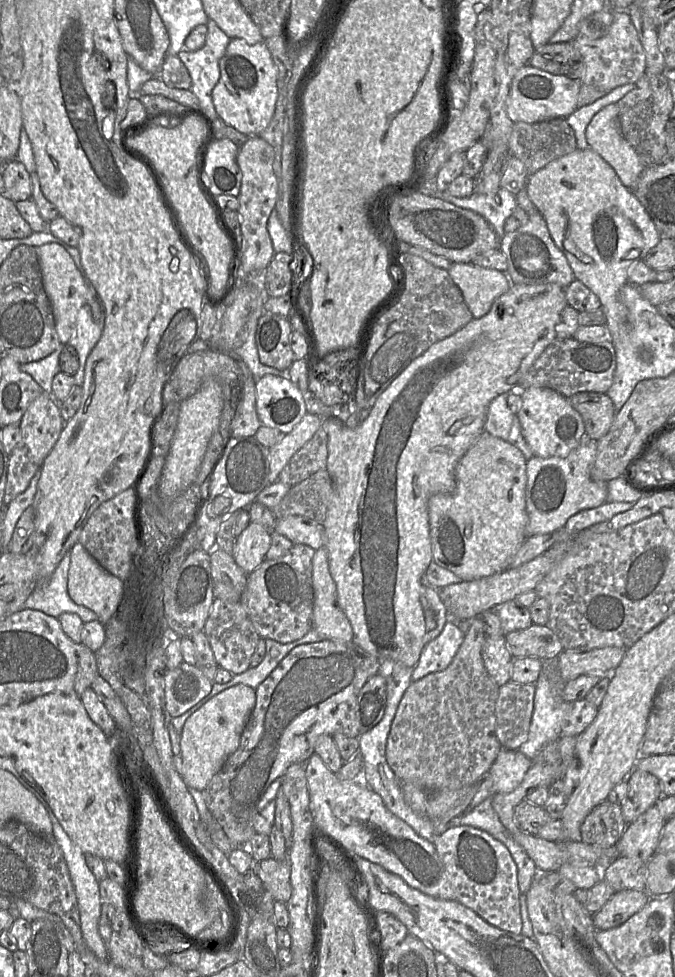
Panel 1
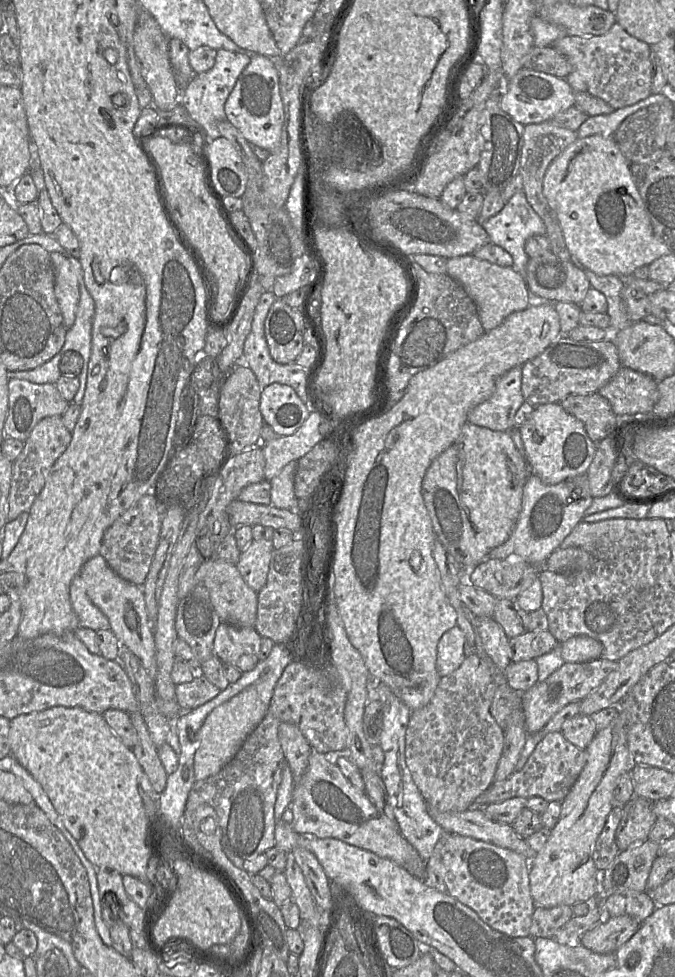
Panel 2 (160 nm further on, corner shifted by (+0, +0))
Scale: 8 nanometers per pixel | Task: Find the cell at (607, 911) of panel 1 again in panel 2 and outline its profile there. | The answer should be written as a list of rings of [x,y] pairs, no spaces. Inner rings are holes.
[[[628,915],[605,917],[598,926],[583,934],[580,943],[599,954],[612,953],[636,933],[639,925],[635,918]]]

